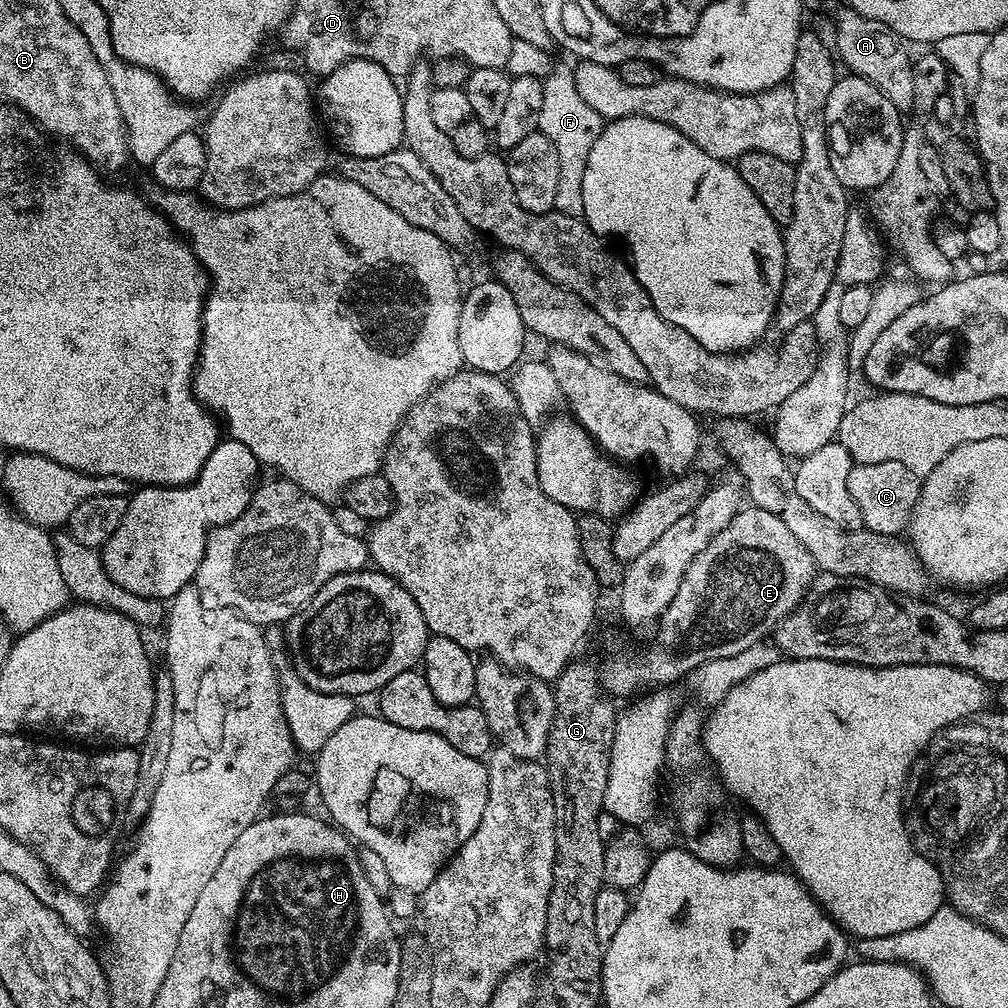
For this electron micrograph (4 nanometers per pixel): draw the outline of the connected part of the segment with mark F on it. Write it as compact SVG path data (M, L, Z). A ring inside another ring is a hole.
M560 66L553 67L550 75L543 80L542 108L537 114L538 130L550 142L554 142L554 150L558 150L558 194L555 211L567 216L583 217L582 206L582 174L586 174L586 162L590 158L590 150L594 150L594 142L598 142L598 134L602 134L606 123L604 117L588 105L582 94L578 94L575 75Z

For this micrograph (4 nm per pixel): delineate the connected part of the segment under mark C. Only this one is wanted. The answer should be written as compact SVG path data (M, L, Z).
M874 462L873 464L853 463L850 470L850 498L858 502L864 527L883 536L900 536L912 521L912 511L920 497L921 477L915 476L902 462Z

